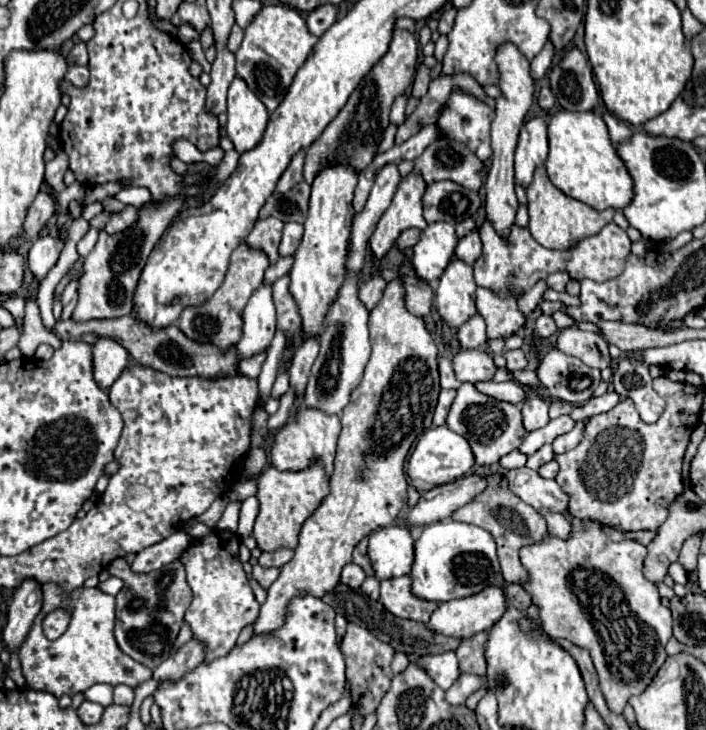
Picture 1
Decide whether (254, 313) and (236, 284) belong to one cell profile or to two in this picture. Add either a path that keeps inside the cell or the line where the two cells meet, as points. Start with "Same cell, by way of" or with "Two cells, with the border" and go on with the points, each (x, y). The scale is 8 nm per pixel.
Two cells, with the border (236, 346), (242, 338), (242, 315), (244, 309), (252, 293), (260, 287), (263, 280)

